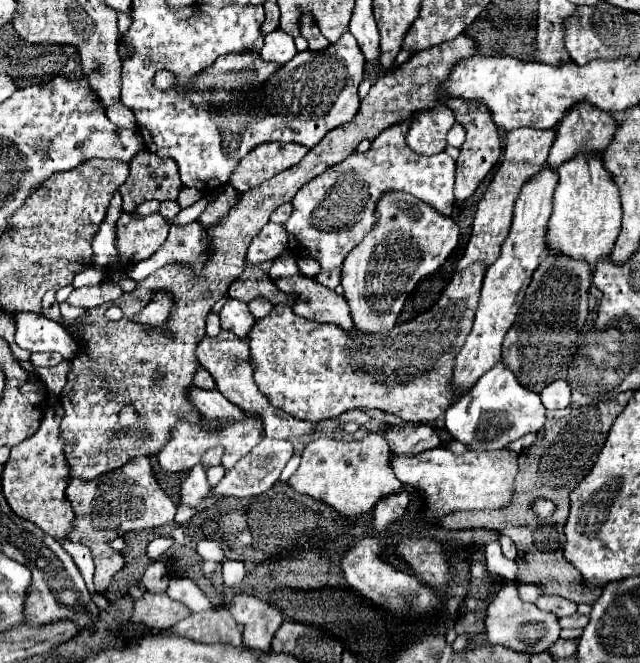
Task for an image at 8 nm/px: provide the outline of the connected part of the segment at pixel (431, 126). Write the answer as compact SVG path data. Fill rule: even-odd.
M438 102L412 118L406 142L416 154L438 154L446 148L446 134L454 122L456 120L452 110L446 104Z

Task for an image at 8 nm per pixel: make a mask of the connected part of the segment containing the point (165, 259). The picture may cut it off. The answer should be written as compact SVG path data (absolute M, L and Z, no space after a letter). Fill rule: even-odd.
M192 222L186 226L172 226L166 244L150 256L150 260L142 260L126 270L126 274L140 282L142 278L150 276L154 270L166 264L182 264L194 270L202 270L202 264L208 256L208 242L200 222Z

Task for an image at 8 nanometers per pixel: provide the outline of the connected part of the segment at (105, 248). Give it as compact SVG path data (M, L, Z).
M116 190L112 196L112 202L108 206L108 214L100 226L100 230L94 236L92 248L94 248L94 266L114 266L118 264L118 252L116 252L116 220L122 214L122 196Z

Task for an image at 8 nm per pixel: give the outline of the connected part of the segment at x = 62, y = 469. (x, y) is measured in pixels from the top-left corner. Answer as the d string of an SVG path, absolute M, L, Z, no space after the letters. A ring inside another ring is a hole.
M60 408L48 410L38 432L10 452L10 460L4 466L2 476L2 492L12 512L24 520L34 522L38 528L42 528L56 540L66 538L74 524L74 512L64 494L70 480L70 468L62 452L64 440L58 434L60 418L62 418Z

